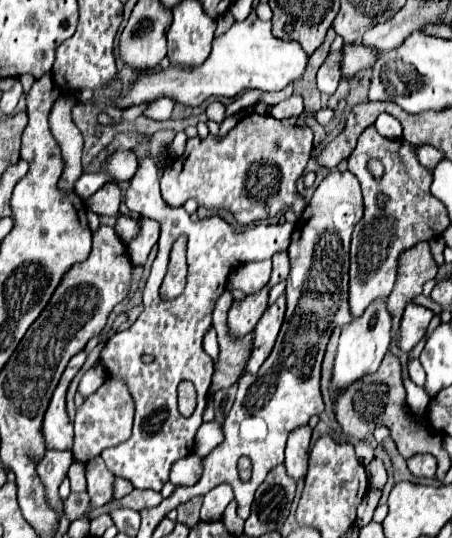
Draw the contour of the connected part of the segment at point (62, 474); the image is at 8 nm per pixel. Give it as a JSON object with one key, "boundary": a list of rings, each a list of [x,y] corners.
{"boundary":[[[46,450],[46,456],[38,464],[38,476],[42,478],[46,488],[46,502],[58,516],[64,514],[64,508],[58,496],[58,486],[60,486],[60,480],[66,478],[70,464],[72,464],[72,454],[68,450],[64,452]]]}

